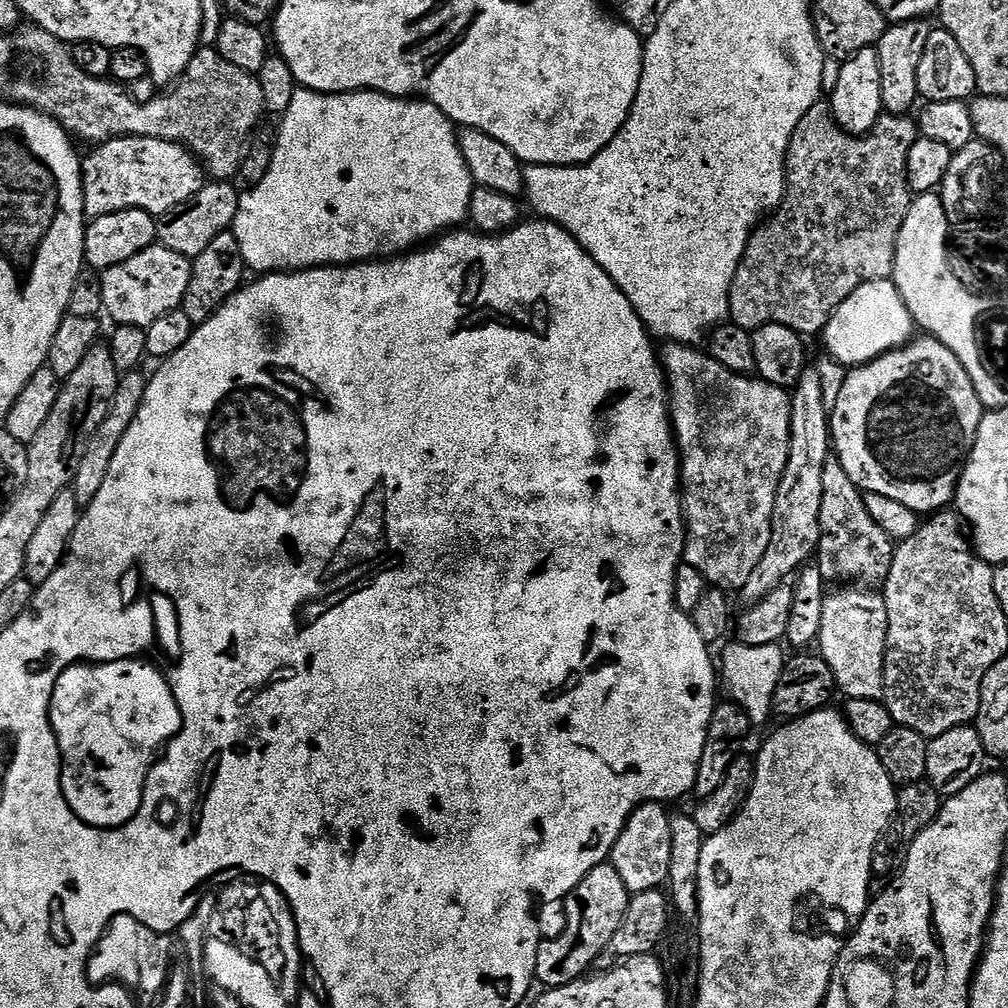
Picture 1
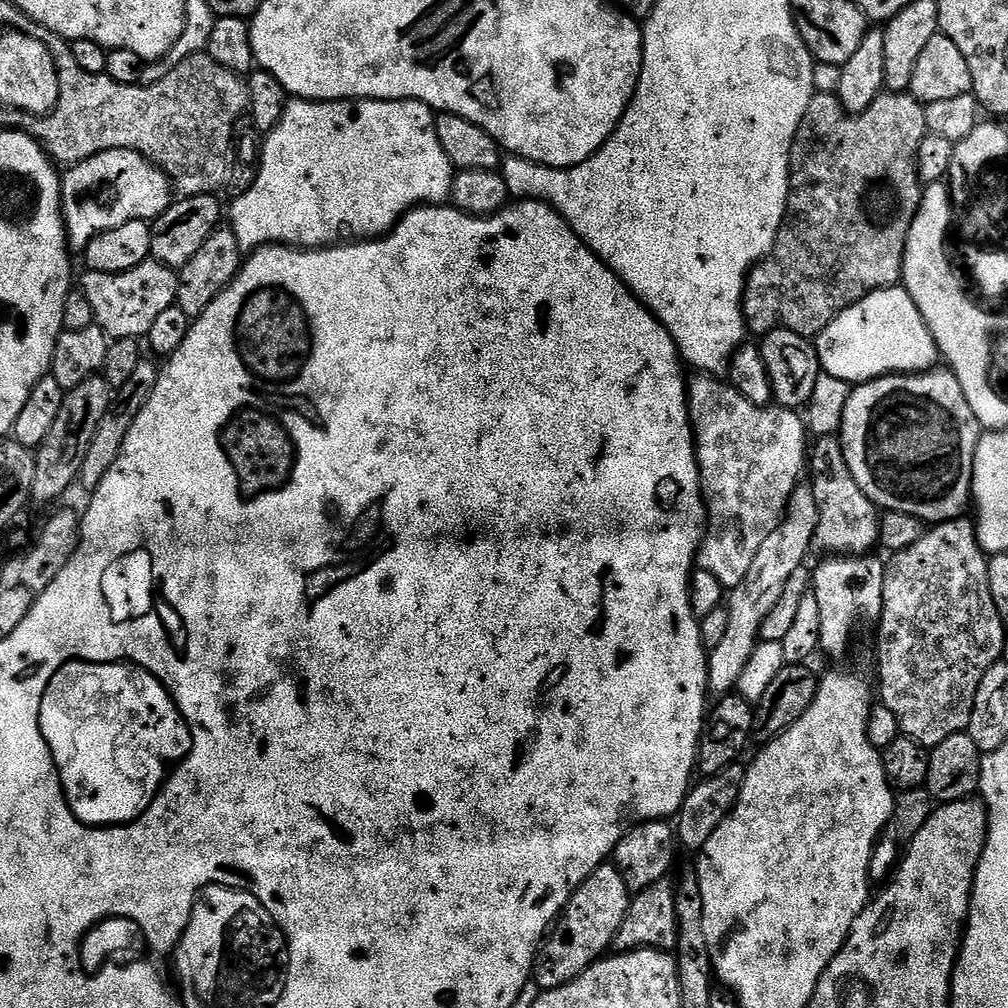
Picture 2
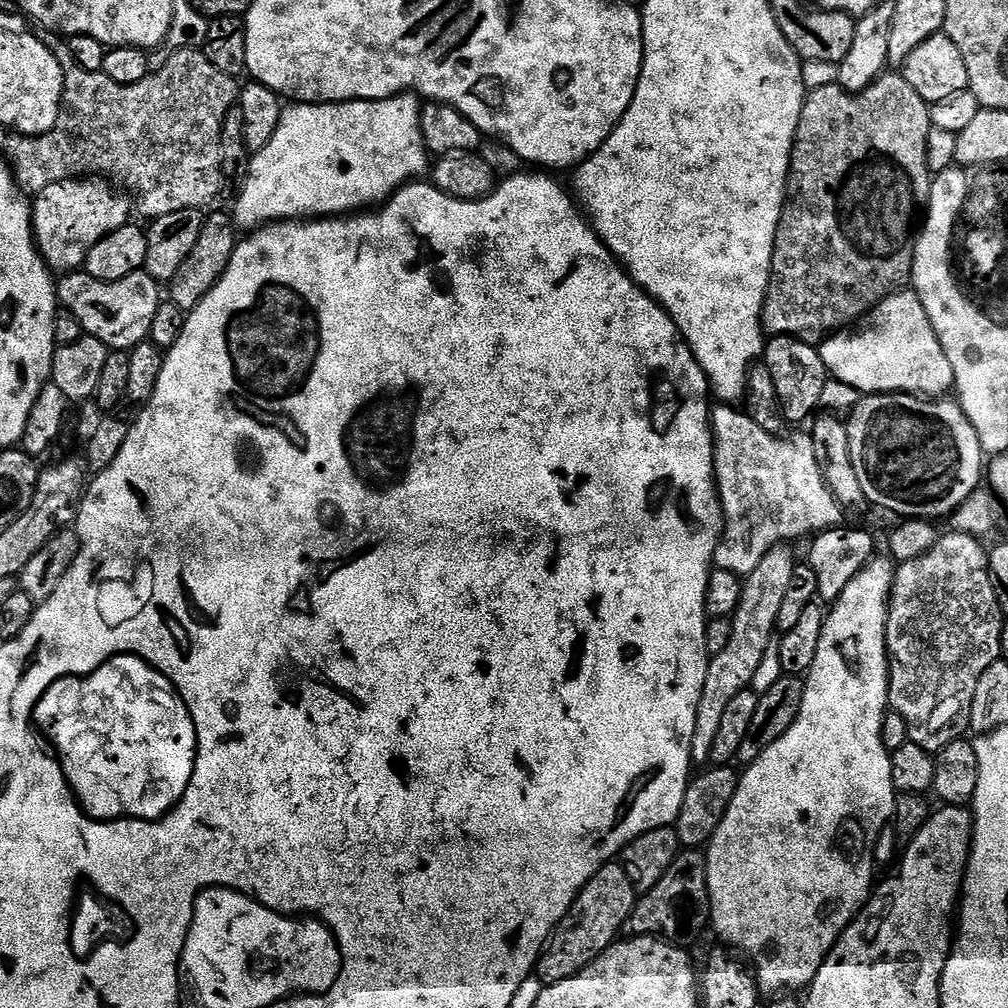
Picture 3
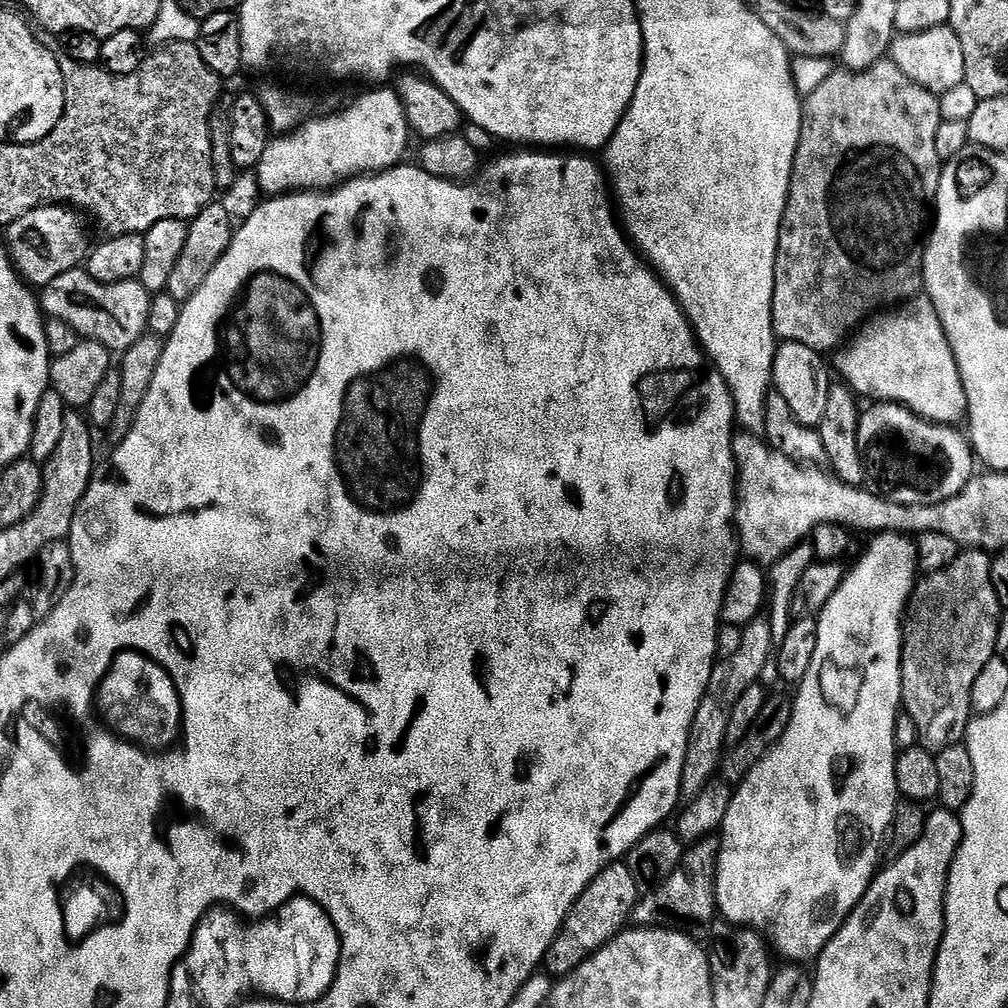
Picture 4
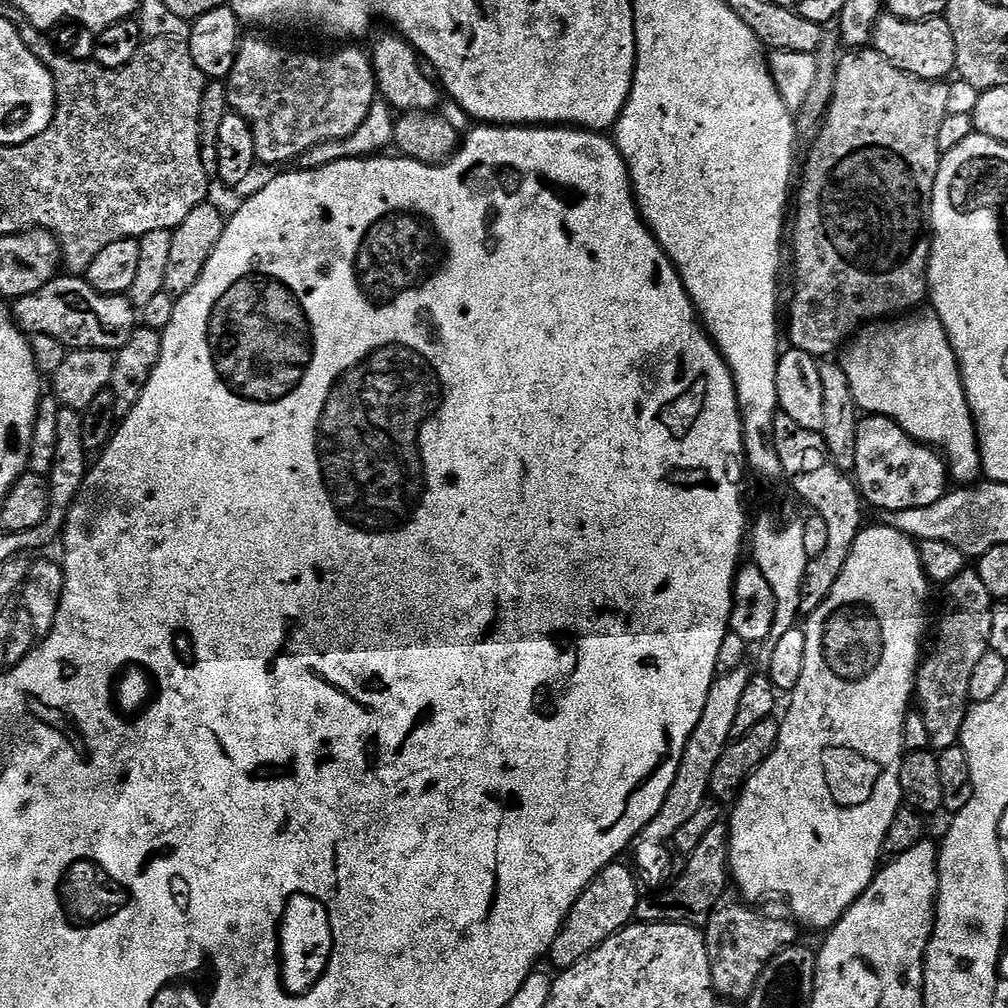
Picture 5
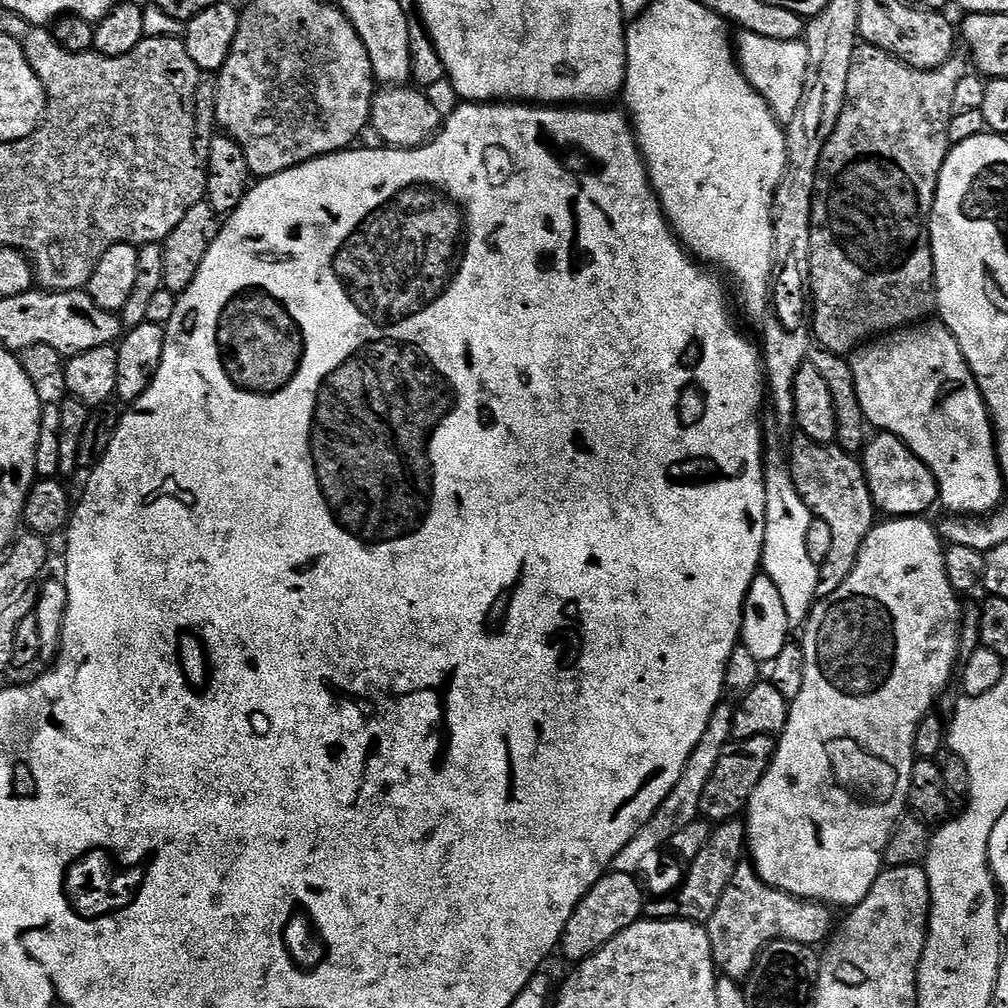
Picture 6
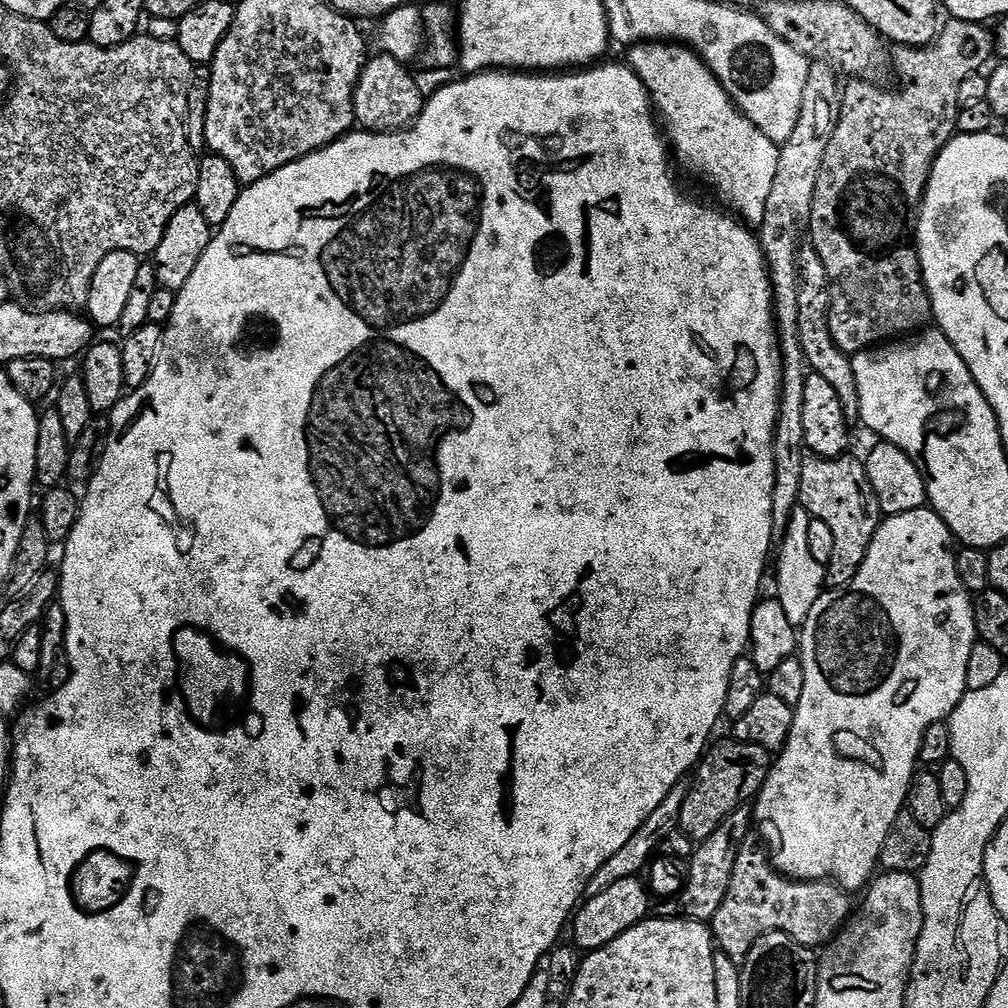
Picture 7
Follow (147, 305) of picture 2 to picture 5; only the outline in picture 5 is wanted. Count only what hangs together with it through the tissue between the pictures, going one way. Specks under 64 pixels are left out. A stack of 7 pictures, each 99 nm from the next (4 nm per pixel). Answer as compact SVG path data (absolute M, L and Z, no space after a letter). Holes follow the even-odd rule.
M60 274L51 280L42 290L34 294L26 294L11 305L10 311L21 332L25 334L50 334L50 338L58 338L69 350L78 348L106 348L115 350L122 347L130 338L130 334L138 326L138 309L127 295L107 296L94 286L88 284L87 279L76 274Z

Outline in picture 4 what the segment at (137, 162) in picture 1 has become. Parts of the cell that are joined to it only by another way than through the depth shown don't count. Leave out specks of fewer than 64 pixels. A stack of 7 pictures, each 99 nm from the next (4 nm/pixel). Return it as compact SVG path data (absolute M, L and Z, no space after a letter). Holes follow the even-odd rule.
M41 204L8 225L3 233L3 243L8 249L12 265L16 267L16 273L25 284L42 290L54 282L58 274L66 274L87 261L90 243L80 216L79 211L68 206Z

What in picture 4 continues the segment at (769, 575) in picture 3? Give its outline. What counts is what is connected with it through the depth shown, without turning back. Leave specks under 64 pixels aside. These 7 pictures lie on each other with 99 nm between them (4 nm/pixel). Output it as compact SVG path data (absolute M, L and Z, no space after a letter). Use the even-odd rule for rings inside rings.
M754 619L749 624L745 624L743 629L742 642L738 650L734 650L730 658L720 660L713 667L710 682L706 686L706 694L694 714L694 722L686 746L686 762L682 766L681 797L696 796L721 771L728 744L726 726L730 726L730 713L738 703L738 698L742 698L742 693L758 683L767 660L774 656L771 619Z

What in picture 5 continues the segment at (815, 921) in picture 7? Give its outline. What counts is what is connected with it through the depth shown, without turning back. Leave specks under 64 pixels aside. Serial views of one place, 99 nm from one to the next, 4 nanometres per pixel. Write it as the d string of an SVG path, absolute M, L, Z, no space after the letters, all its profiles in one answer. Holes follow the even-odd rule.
M725 895L724 899L718 902L710 922L703 929L704 941L712 964L712 989L717 997L724 999L725 996L728 1000L747 1002L770 958L797 943L797 925L791 919L775 920L772 916L763 916L752 909L755 907L751 903L733 896Z

